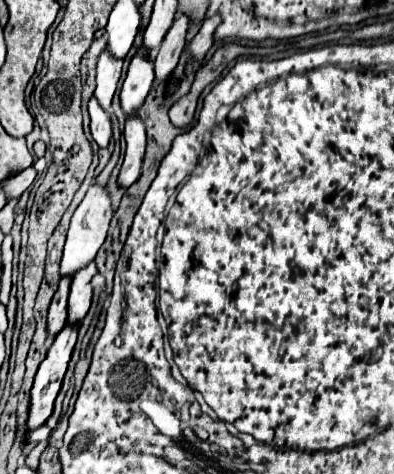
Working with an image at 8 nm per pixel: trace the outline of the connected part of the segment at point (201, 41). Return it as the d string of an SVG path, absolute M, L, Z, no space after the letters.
M212 16L208 20L204 20L200 32L194 36L194 40L186 46L188 54L194 58L194 60L204 60L206 52L210 50L212 46L212 34L216 30L216 26L220 24L220 16Z

